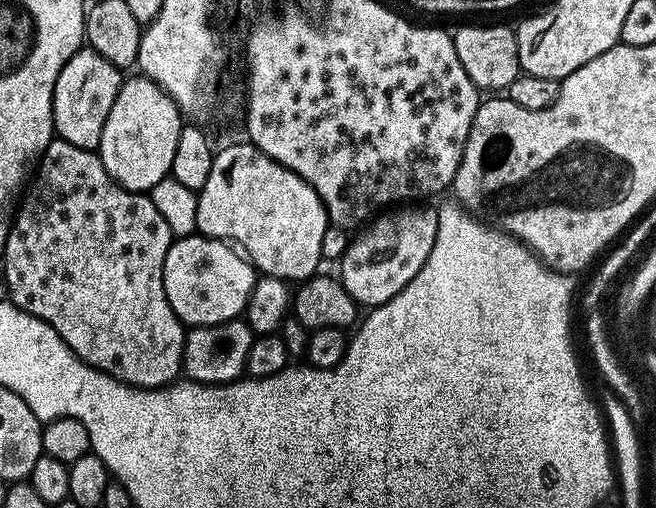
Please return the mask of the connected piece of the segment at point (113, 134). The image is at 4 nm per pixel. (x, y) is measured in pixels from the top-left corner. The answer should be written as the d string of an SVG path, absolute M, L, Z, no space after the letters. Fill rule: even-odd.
M143 74L135 75L121 83L118 98L114 98L110 114L106 114L98 155L116 183L129 192L148 194L155 184L171 173L182 113L166 90Z

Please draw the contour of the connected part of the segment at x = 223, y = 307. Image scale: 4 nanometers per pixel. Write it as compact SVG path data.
M199 234L182 236L173 239L166 254L166 298L185 325L224 324L243 313L257 275L257 269L231 243Z

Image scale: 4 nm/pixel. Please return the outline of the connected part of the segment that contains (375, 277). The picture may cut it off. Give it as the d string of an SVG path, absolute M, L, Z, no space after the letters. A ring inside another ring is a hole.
M400 206L395 210L385 211L349 239L346 254L338 262L338 279L357 305L375 306L390 302L390 298L401 292L410 282L410 278L414 278L418 270L422 270L426 258L430 258L430 250L434 250L434 237L438 234L438 211L435 207L420 207L424 206Z

